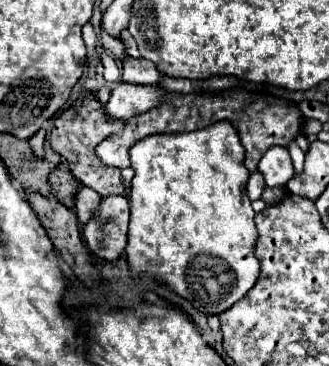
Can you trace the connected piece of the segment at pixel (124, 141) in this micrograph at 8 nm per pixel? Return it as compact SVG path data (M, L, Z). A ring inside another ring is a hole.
M231 88L225 92L205 92L205 94L203 92L191 92L191 94L169 92L167 98L163 100L163 104L159 104L157 108L153 108L145 114L131 118L127 122L125 130L105 138L95 148L95 154L107 166L127 168L129 166L129 148L137 140L141 140L149 134L157 134L157 132L197 130L197 128L205 128L217 120L229 120L237 128L237 132L241 136L241 144L245 146L245 166L251 172L257 168L259 158L271 146L275 146L275 144L287 146L287 142L291 142L297 136L297 132L301 132L301 124L303 124L303 116L295 102L289 102L289 100L283 100L283 98L277 98L271 94L249 92L243 88Z

